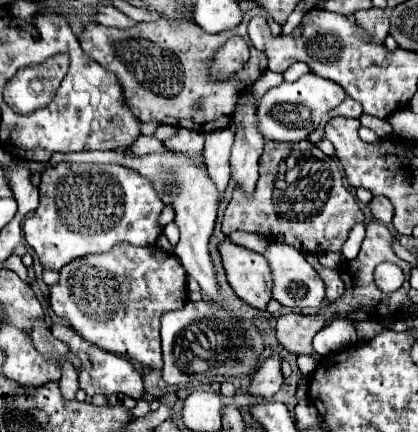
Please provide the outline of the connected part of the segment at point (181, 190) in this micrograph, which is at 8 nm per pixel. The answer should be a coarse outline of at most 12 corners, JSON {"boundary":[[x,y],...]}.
{"boundary":[[54,153],[28,165],[120,163],[152,179],[176,211],[174,255],[204,299],[222,303],[210,237],[218,191],[204,157]]}

